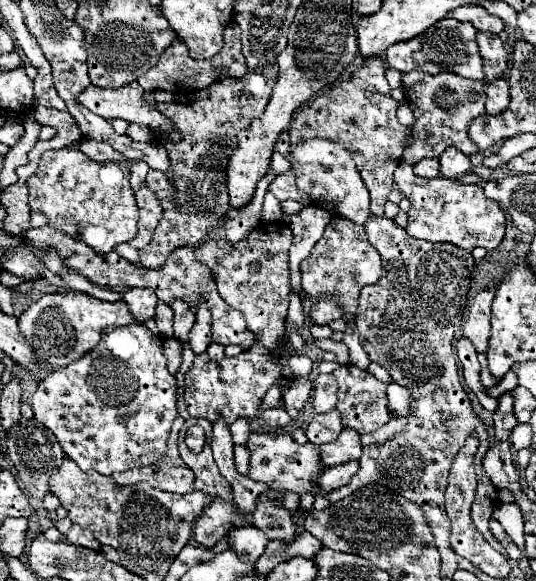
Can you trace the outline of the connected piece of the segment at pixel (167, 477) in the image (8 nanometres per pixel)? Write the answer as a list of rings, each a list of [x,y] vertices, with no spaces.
[[[179,416],[177,422],[173,424],[173,434],[169,434],[169,450],[165,452],[165,458],[161,462],[155,462],[153,466],[145,470],[131,470],[129,474],[115,474],[115,482],[119,486],[129,486],[129,484],[139,484],[147,482],[153,488],[165,490],[165,492],[177,492],[177,494],[187,494],[193,490],[195,474],[185,466],[185,462],[179,456],[177,450],[177,434],[179,428],[183,426],[183,418]]]

